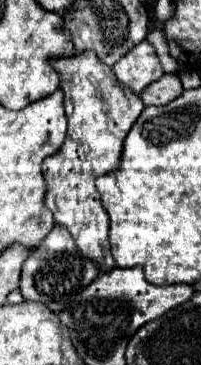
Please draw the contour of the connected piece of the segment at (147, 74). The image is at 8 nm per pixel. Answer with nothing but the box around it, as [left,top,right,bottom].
[112,40,164,94]

